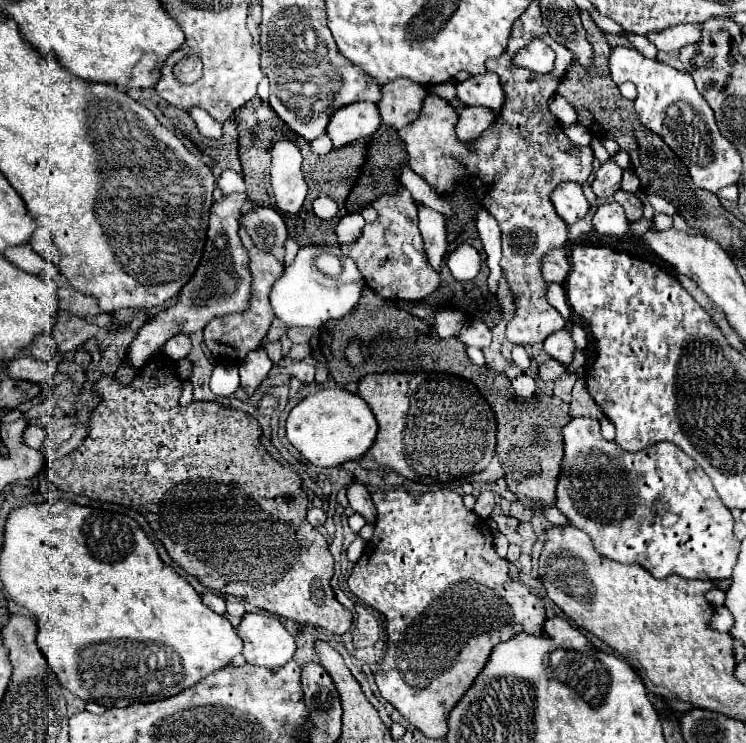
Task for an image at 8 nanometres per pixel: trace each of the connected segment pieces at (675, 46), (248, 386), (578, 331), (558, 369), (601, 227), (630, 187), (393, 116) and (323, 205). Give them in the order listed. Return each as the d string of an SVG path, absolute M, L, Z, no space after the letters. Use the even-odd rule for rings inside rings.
M676 24L676 26L670 26L668 30L652 32L646 36L650 42L656 44L658 50L678 52L680 48L702 40L702 24Z
M258 348L252 354L248 354L244 358L244 362L240 364L240 380L242 380L242 390L252 396L260 390L262 382L266 380L268 372L272 368L272 360L268 358L268 354Z
M574 324L574 326L572 326L572 338L574 338L574 342L576 342L576 348L586 348L586 344L588 344L588 334L586 334L584 326Z
M552 358L546 364L540 366L540 376L544 380L558 380L564 372L566 372L566 366L560 364L560 362L556 362L556 360L552 360Z
M616 202L610 204L602 204L598 206L598 210L592 216L592 226L596 230L596 234L604 236L604 234L614 234L614 236L622 236L622 234L630 234L630 222L624 216L624 208Z
M624 170L622 190L626 190L626 192L638 192L638 190L640 190L640 180L638 180L638 176L634 174L634 170Z
M396 78L382 86L382 98L378 110L382 122L392 128L404 128L420 114L420 102L428 96L428 90L406 78Z
M320 196L320 198L315 199L312 207L314 213L319 218L324 218L324 220L328 220L328 218L332 218L332 216L338 214L336 202L332 198L328 198L328 196Z

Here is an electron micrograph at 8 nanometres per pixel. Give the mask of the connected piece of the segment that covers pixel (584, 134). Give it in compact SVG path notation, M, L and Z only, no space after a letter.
M580 124L570 126L570 128L564 128L564 134L566 134L576 146L588 146L590 140L592 140L592 134L588 132L588 128L586 128L586 126L580 126Z

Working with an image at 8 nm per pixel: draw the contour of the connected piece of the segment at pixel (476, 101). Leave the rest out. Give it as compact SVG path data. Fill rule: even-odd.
M494 72L470 76L464 82L456 84L456 96L466 106L486 106L494 112L500 112L504 104L504 92L500 90L500 80Z

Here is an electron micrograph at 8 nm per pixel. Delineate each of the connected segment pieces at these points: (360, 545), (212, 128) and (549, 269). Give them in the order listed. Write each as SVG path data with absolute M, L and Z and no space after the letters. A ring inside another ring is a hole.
M357 536L357 539L350 545L349 552L347 552L347 558L350 562L356 562L362 556L364 548L366 548L367 542L361 537Z
M192 110L190 116L196 122L202 136L208 136L208 138L220 138L222 136L222 124L216 122L214 118L210 118L208 114L204 114L204 110Z
M562 248L550 250L544 256L544 280L556 282L556 284L564 284L564 280L566 280L568 274L570 274L568 252L562 250Z

